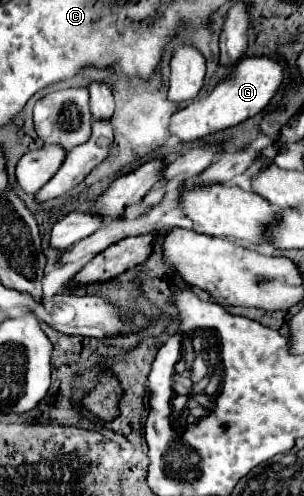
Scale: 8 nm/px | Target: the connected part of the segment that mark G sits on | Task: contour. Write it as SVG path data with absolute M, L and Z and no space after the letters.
M242 57L228 77L224 77L208 95L192 101L184 109L176 111L170 119L170 131L182 141L196 141L212 131L224 131L234 127L270 105L270 99L284 83L284 67L272 57Z

